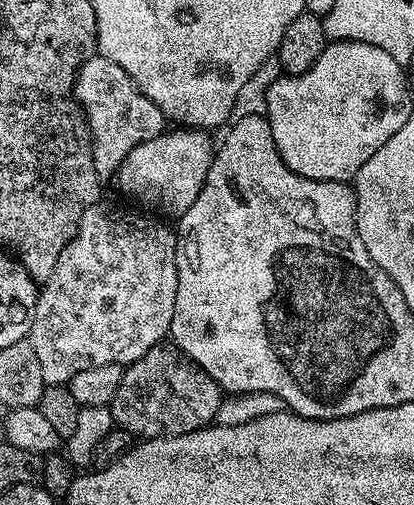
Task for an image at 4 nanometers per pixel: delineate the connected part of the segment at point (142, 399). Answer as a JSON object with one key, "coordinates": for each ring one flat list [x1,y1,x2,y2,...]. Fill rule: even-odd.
{"coordinates":[[159,345,123,370,120,385,108,406,114,418,115,428,127,431,135,440,141,441,159,439,165,435,183,435,201,427,211,426,217,420,223,398,222,388,216,381,212,381,212,377,208,377,208,373,201,371,173,346]]}

